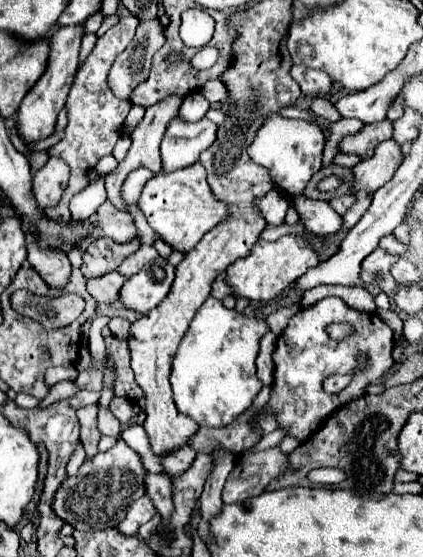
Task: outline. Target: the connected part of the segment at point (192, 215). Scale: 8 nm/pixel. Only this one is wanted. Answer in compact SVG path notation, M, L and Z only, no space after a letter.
M200 162L174 170L170 174L156 174L146 184L138 198L138 208L148 220L150 228L174 250L190 252L190 248L212 230L222 218L226 218L226 206L210 194L210 186L206 182L206 170Z

